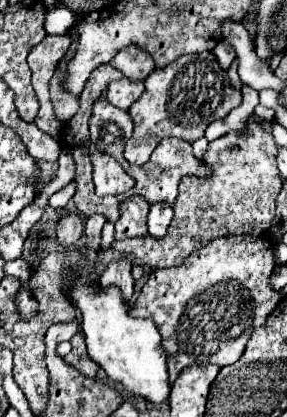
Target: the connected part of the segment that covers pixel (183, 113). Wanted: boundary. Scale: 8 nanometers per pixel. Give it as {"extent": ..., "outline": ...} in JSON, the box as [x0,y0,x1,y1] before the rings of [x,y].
{"extent":[124,51,242,165],"outline":[[[212,51],[184,55],[164,69],[154,69],[146,77],[144,85],[144,93],[128,109],[134,121],[134,133],[126,143],[124,157],[130,165],[144,165],[160,139],[178,137],[192,143],[194,139],[204,137],[204,131],[212,121],[226,117],[242,103],[242,93],[230,87],[228,75],[226,71],[222,71]]]}

